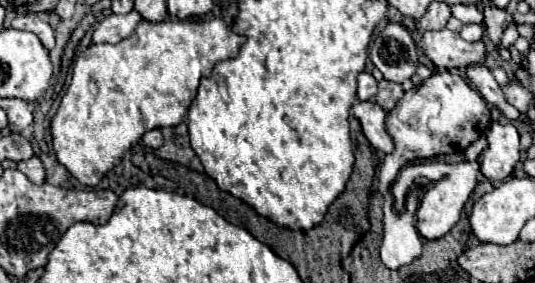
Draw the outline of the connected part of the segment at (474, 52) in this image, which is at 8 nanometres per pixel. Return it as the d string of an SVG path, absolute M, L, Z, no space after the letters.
M448 28L424 32L422 50L440 70L466 70L468 66L482 64L486 60L486 46L482 40L466 42L458 32L450 32Z

